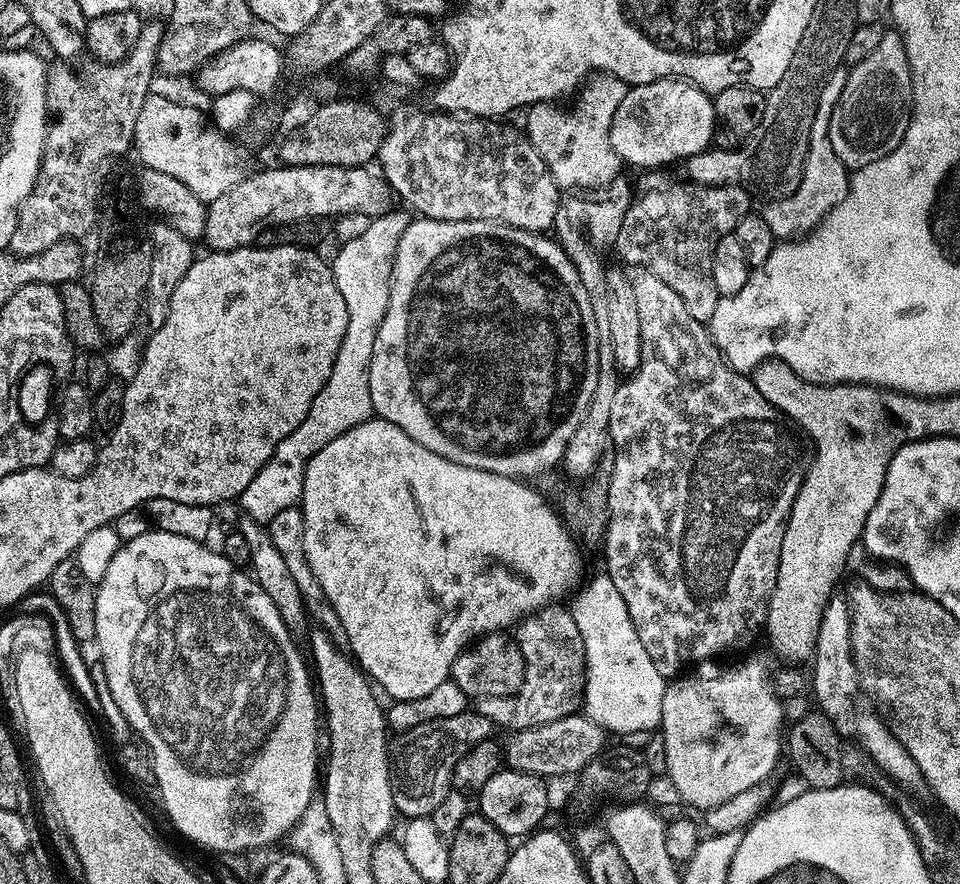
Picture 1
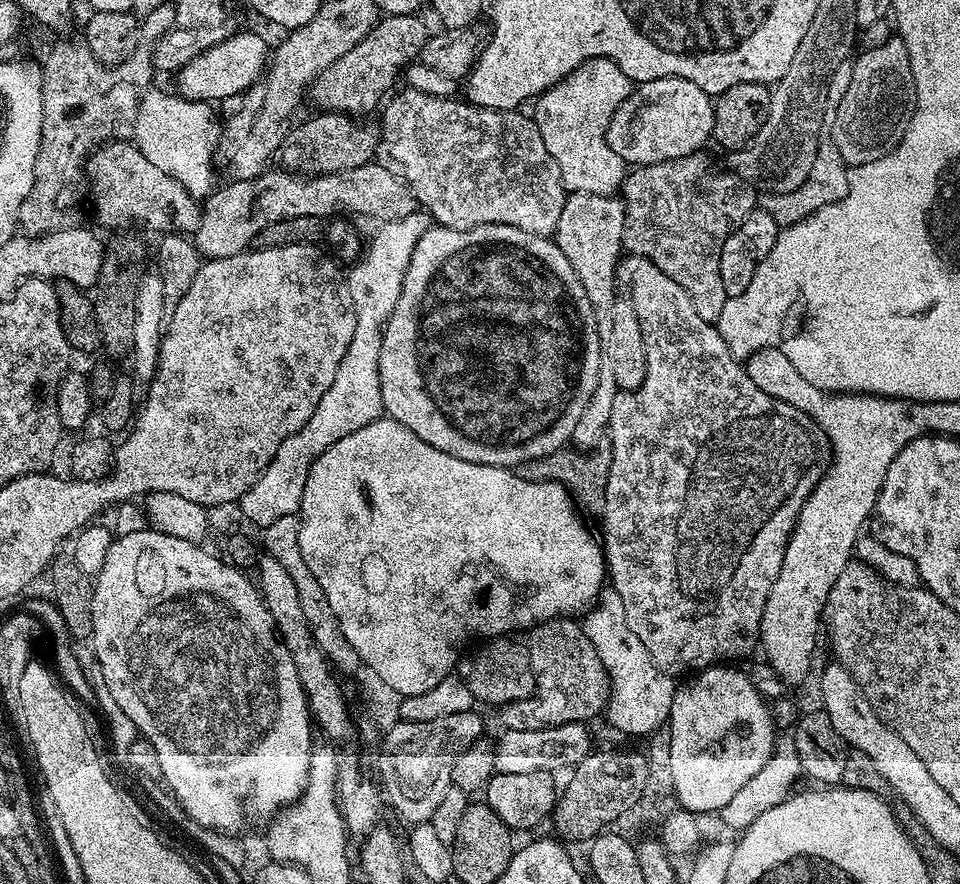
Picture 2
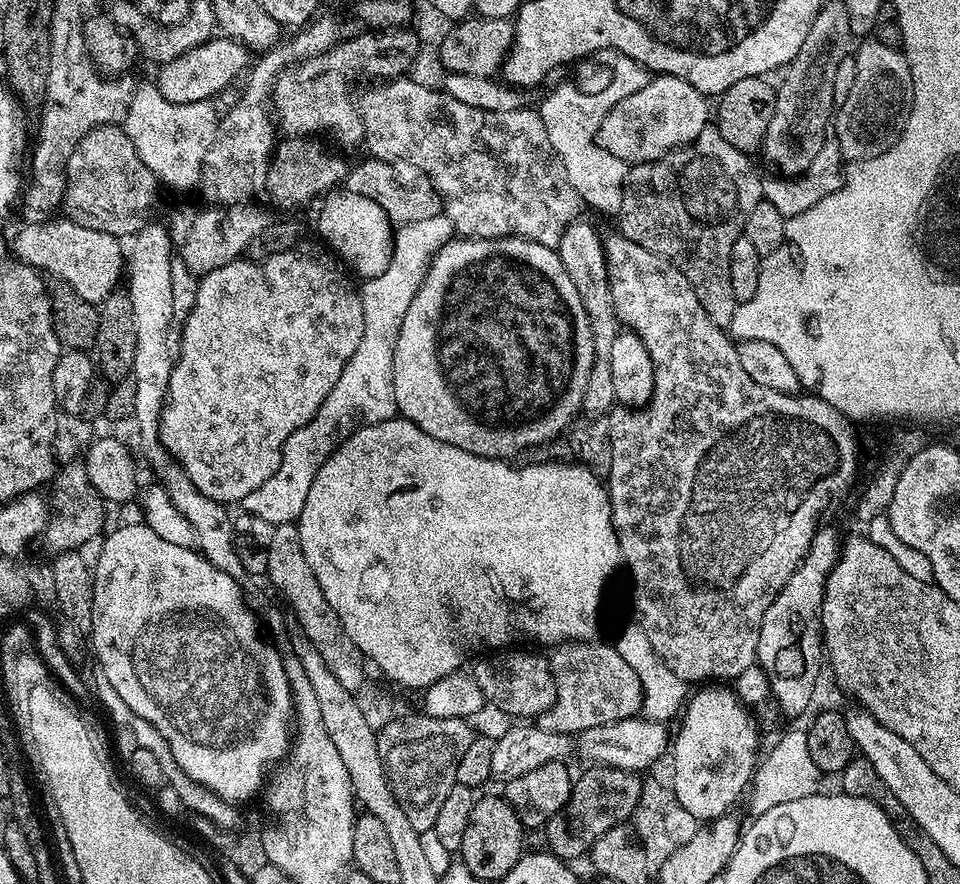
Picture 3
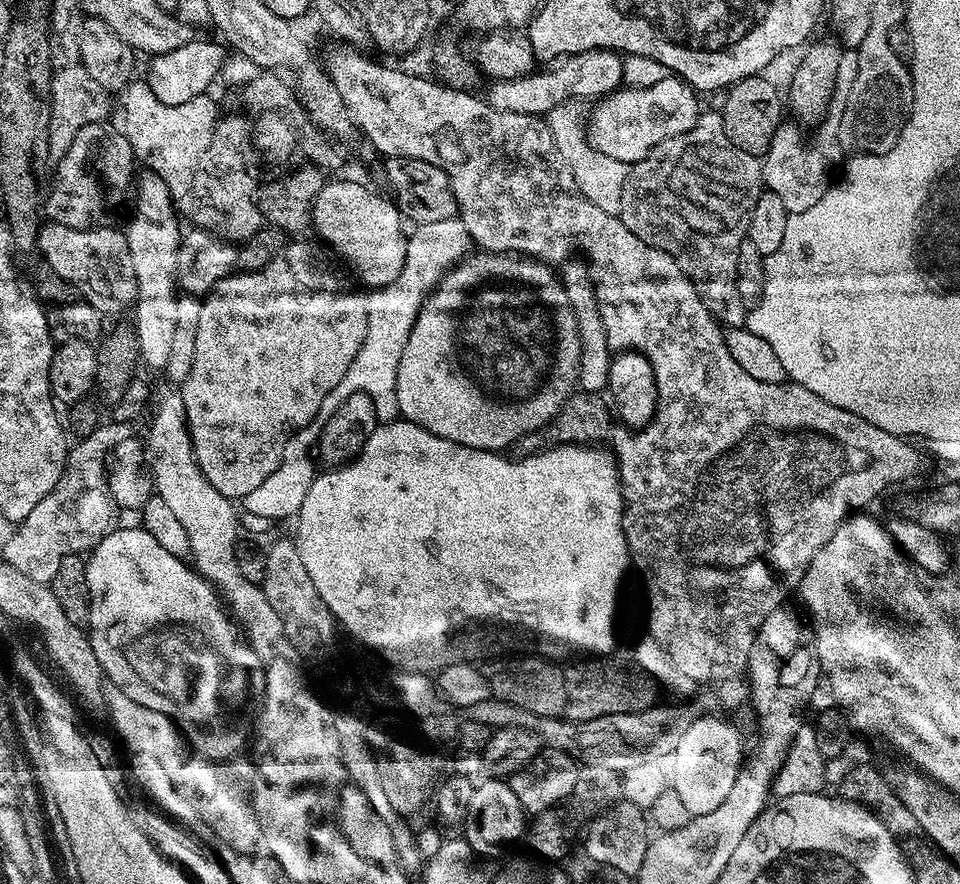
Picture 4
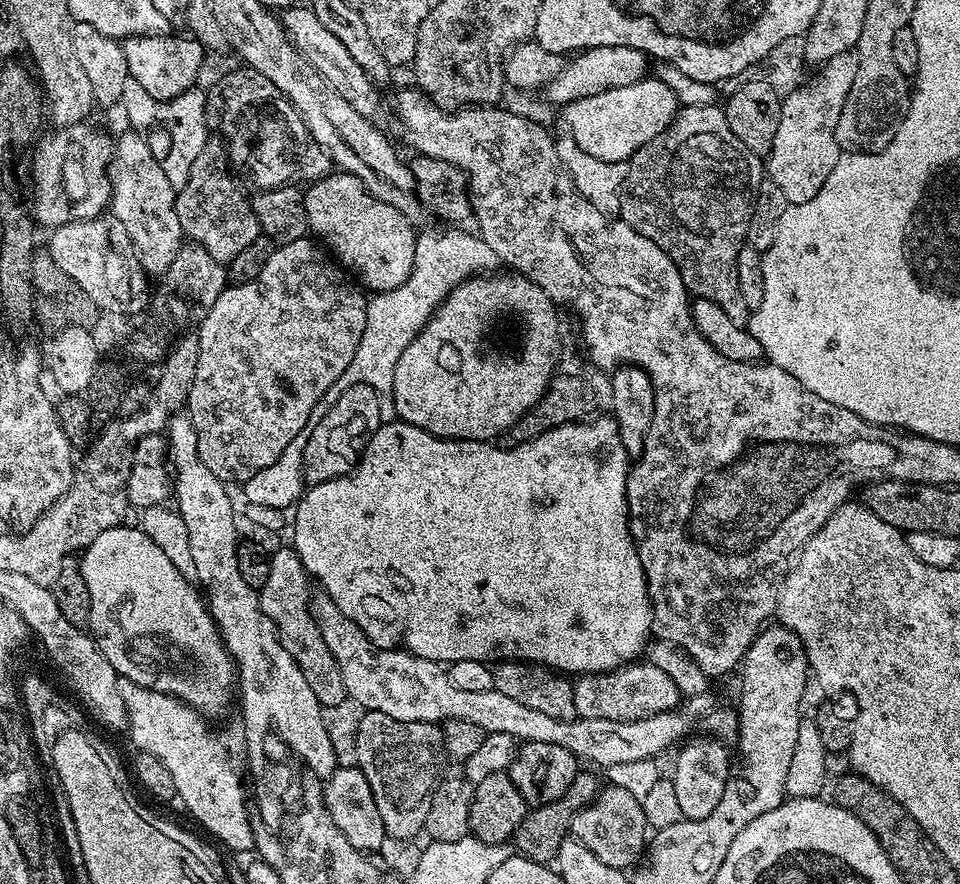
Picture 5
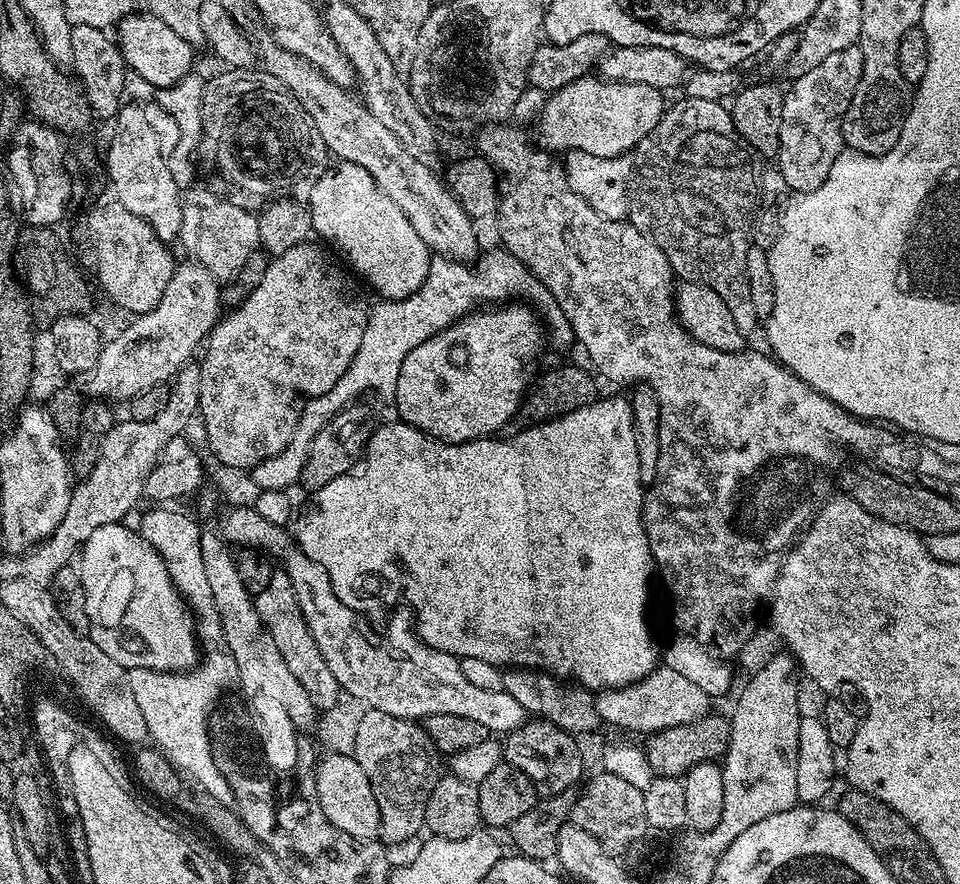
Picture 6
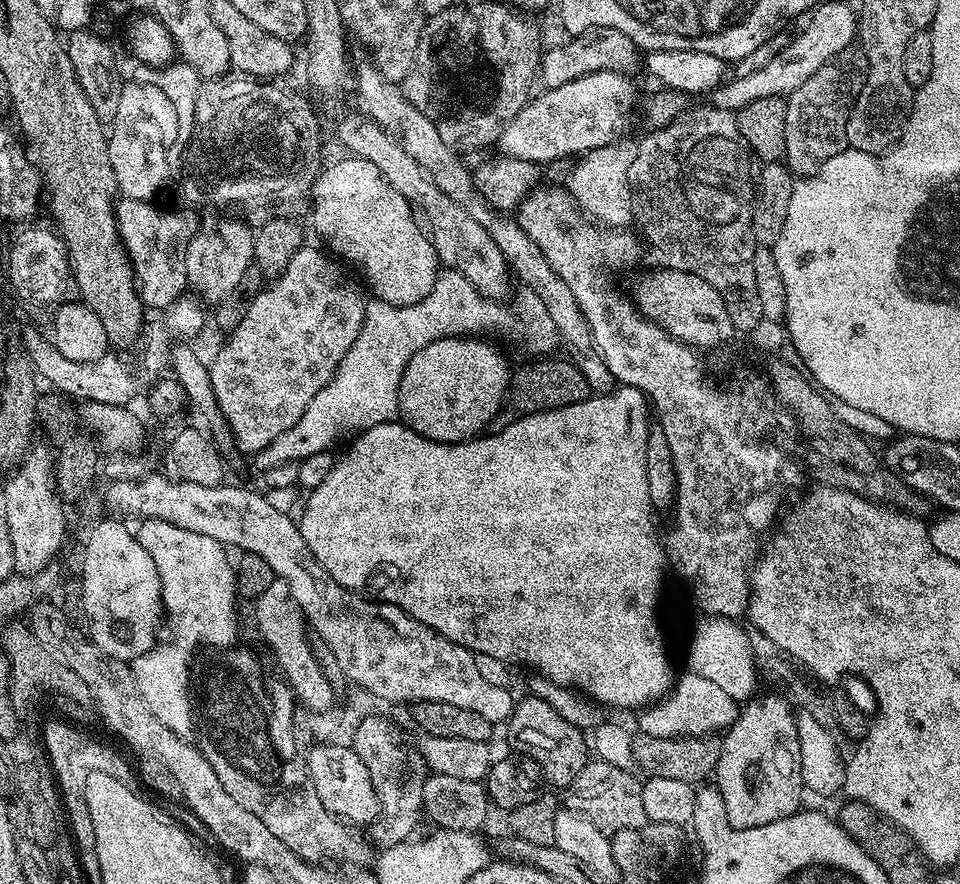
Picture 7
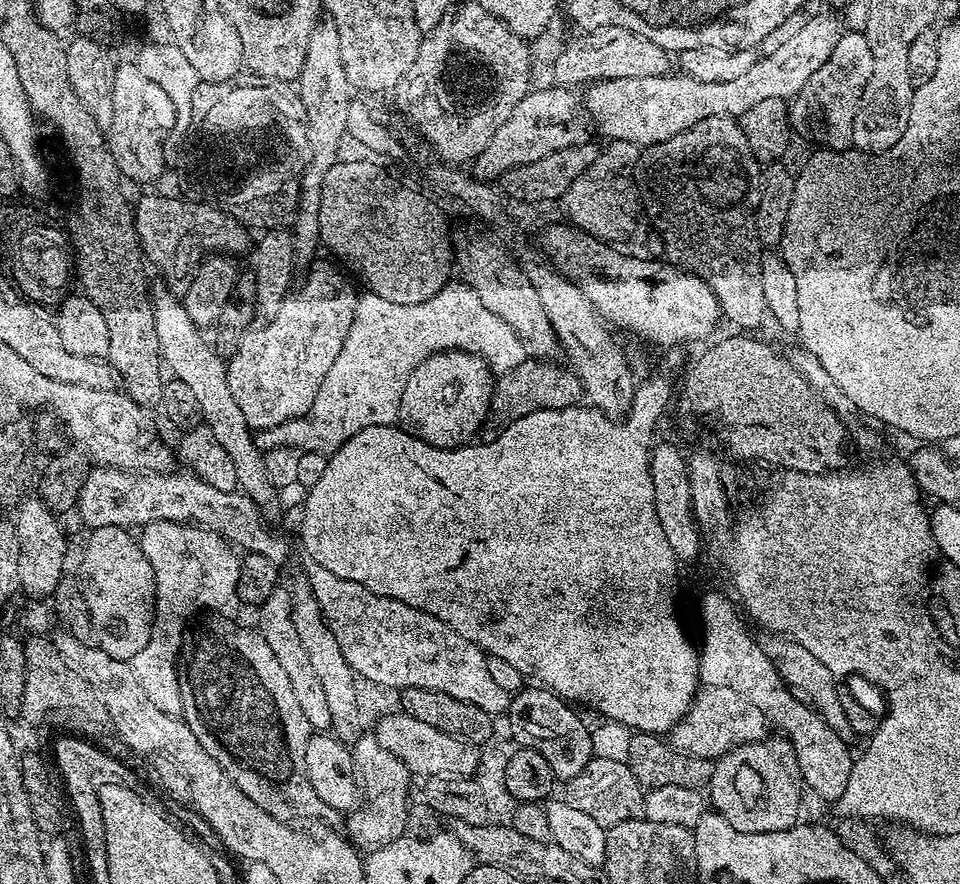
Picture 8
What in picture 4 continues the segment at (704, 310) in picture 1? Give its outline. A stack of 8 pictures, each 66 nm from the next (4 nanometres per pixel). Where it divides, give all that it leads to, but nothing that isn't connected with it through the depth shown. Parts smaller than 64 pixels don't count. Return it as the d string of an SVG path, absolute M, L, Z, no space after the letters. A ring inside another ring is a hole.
M705 111L696 119L696 124L690 130L686 130L684 134L678 134L674 138L666 138L666 142L658 142L658 146L654 146L654 150L650 150L650 154L646 154L646 158L642 158L637 164L629 167L628 175L624 178L622 202L618 215L626 226L626 230L630 230L630 234L638 234L638 238L642 238L642 242L670 254L670 258L674 258L674 262L678 262L682 274L686 274L686 278L690 278L694 290L698 290L698 298L702 298L704 305L712 311L713 316L721 325L740 326L746 320L746 301L738 294L736 285L738 250L747 237L750 214L754 210L754 202L758 202L758 194L763 188L764 170L761 161L754 154L746 154L746 150L738 150L738 146L734 146L734 142L730 142L730 138L726 138L726 130L719 111Z

